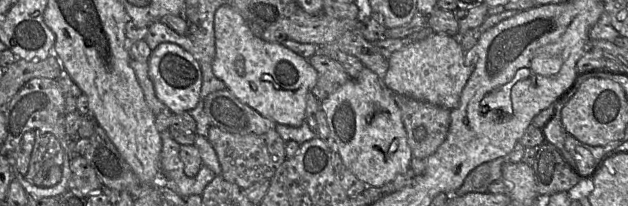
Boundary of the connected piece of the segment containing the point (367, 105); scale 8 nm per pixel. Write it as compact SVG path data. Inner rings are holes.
M364 67L357 78L350 78L336 92L321 101L327 123L338 152L344 165L367 187L379 187L393 182L396 175L405 173L413 157L408 144L407 133L403 125L401 111L397 106L393 92L379 85L377 75L369 68Z

